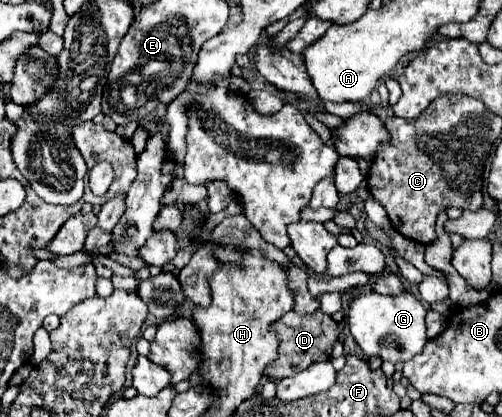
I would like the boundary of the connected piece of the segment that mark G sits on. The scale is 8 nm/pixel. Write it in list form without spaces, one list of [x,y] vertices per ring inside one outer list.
[[[365,292],[357,294],[349,302],[347,322],[355,342],[359,344],[367,358],[379,356],[381,360],[389,362],[407,362],[415,354],[419,354],[427,344],[425,314],[427,314],[425,306],[411,292],[403,292],[397,296]]]

